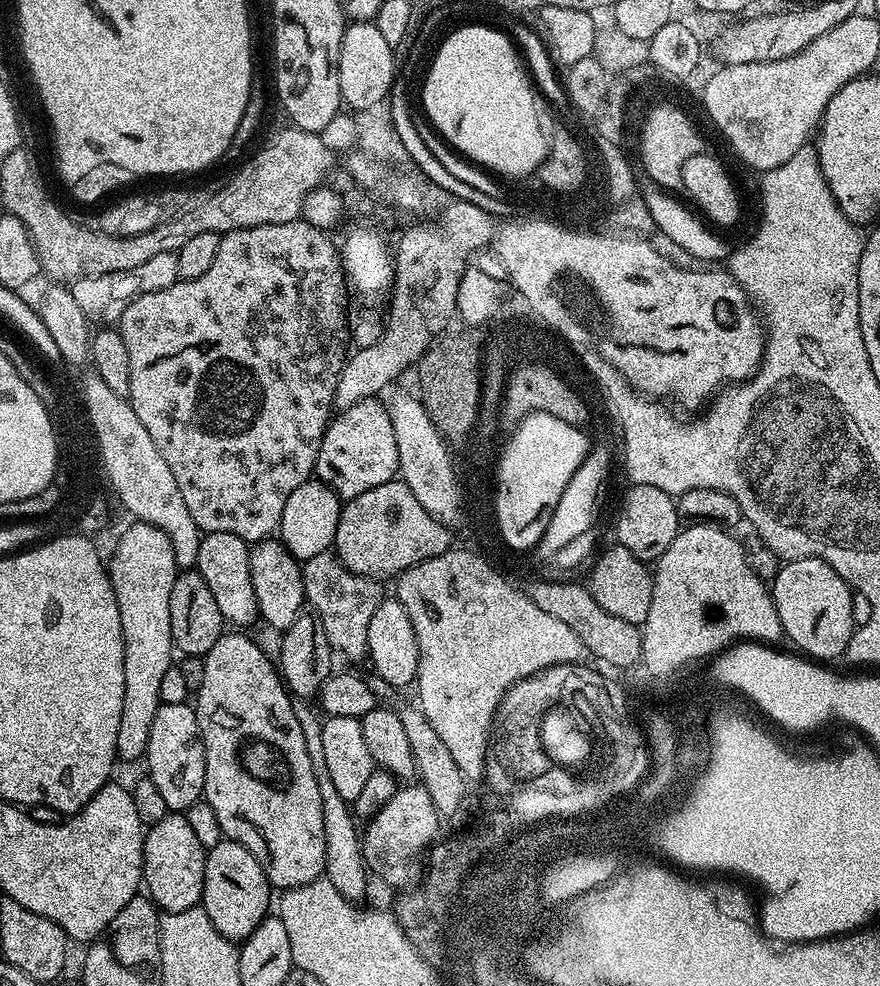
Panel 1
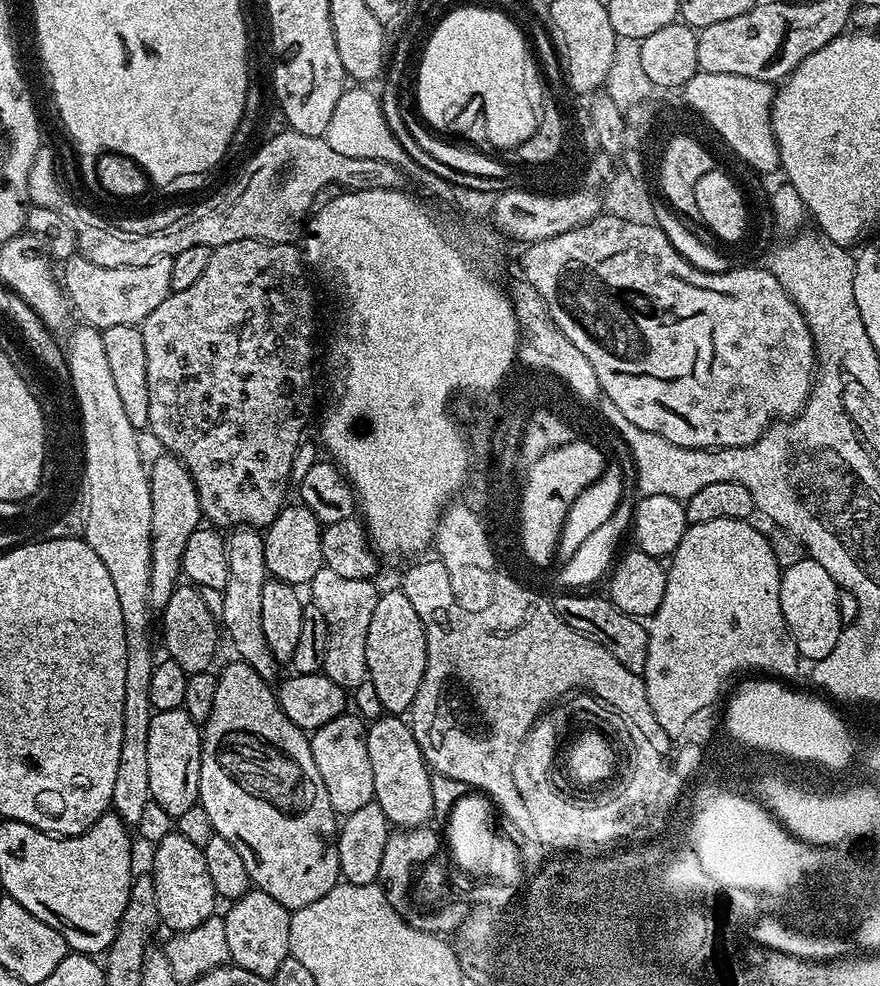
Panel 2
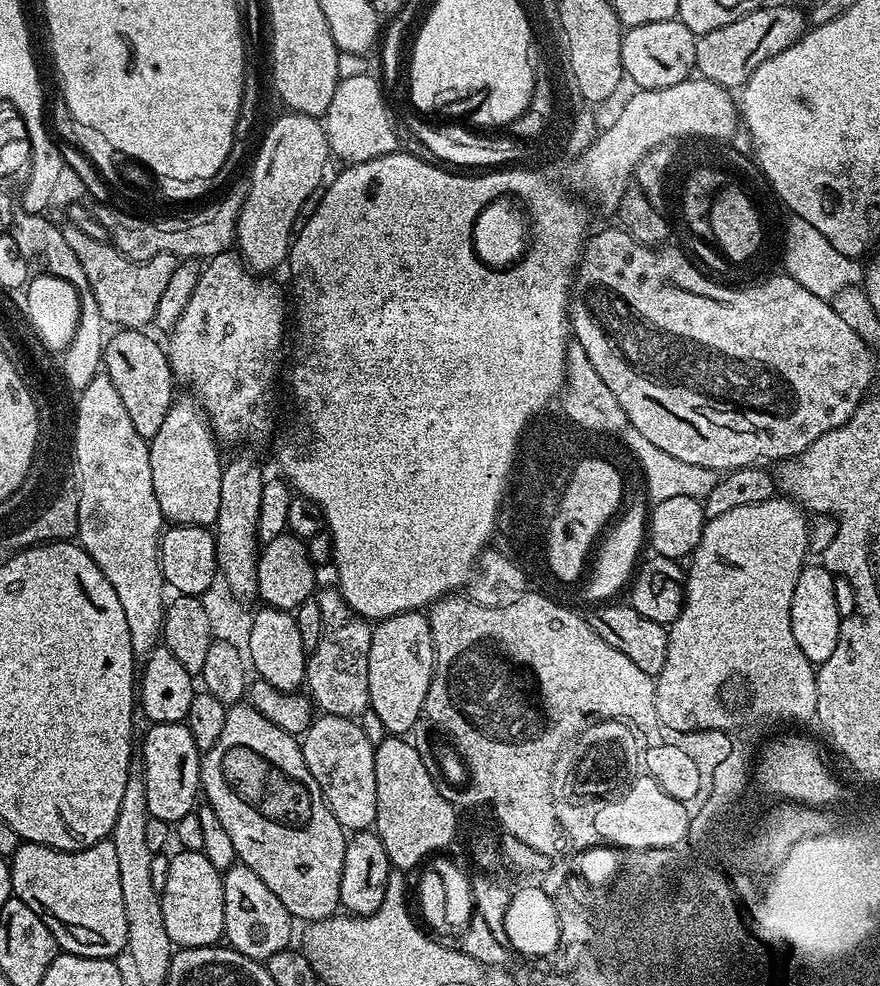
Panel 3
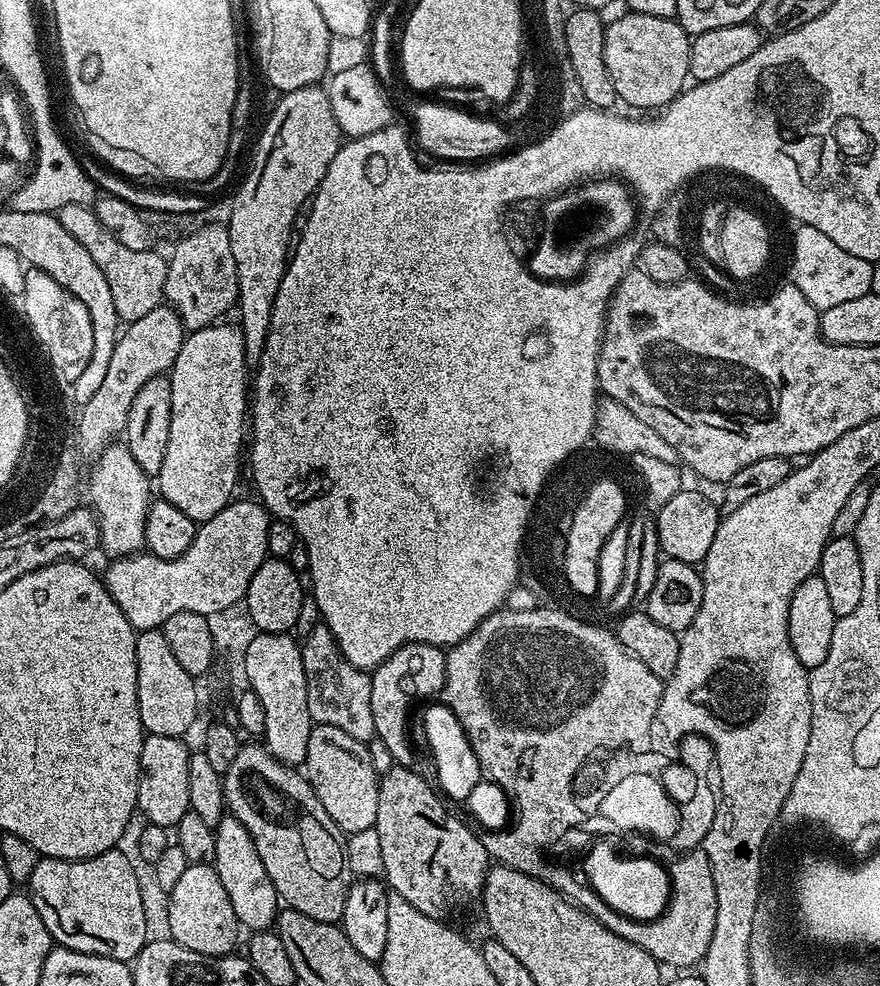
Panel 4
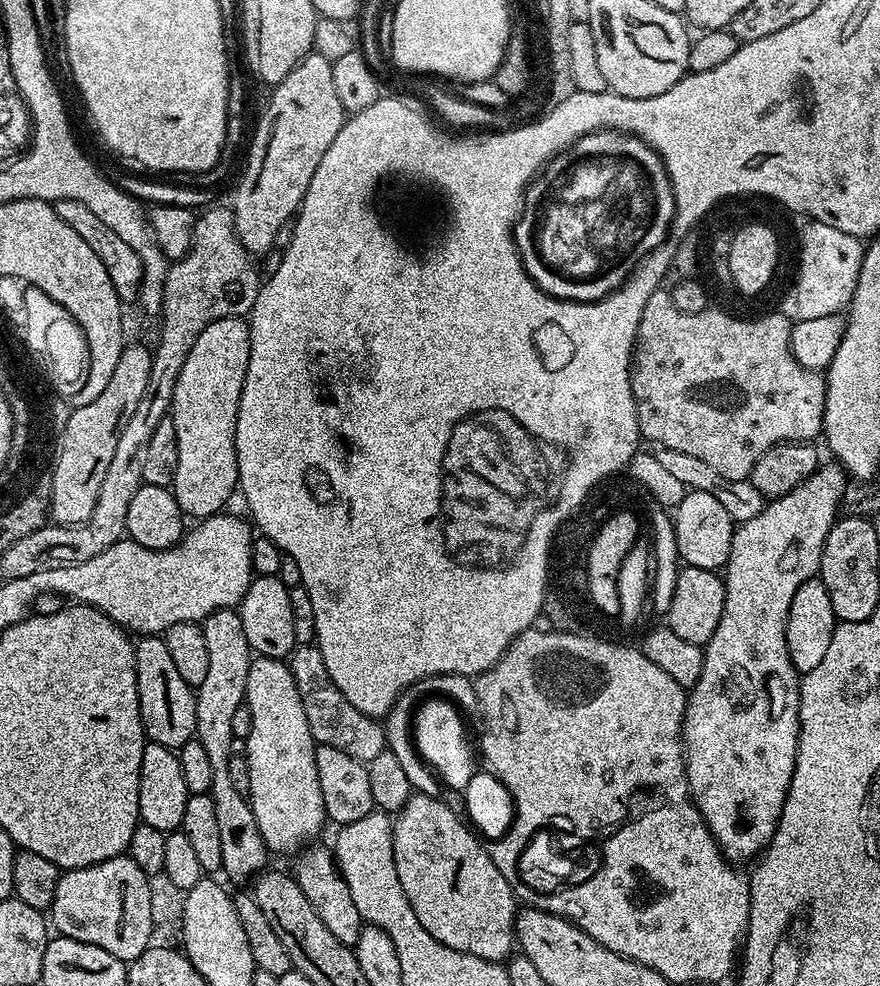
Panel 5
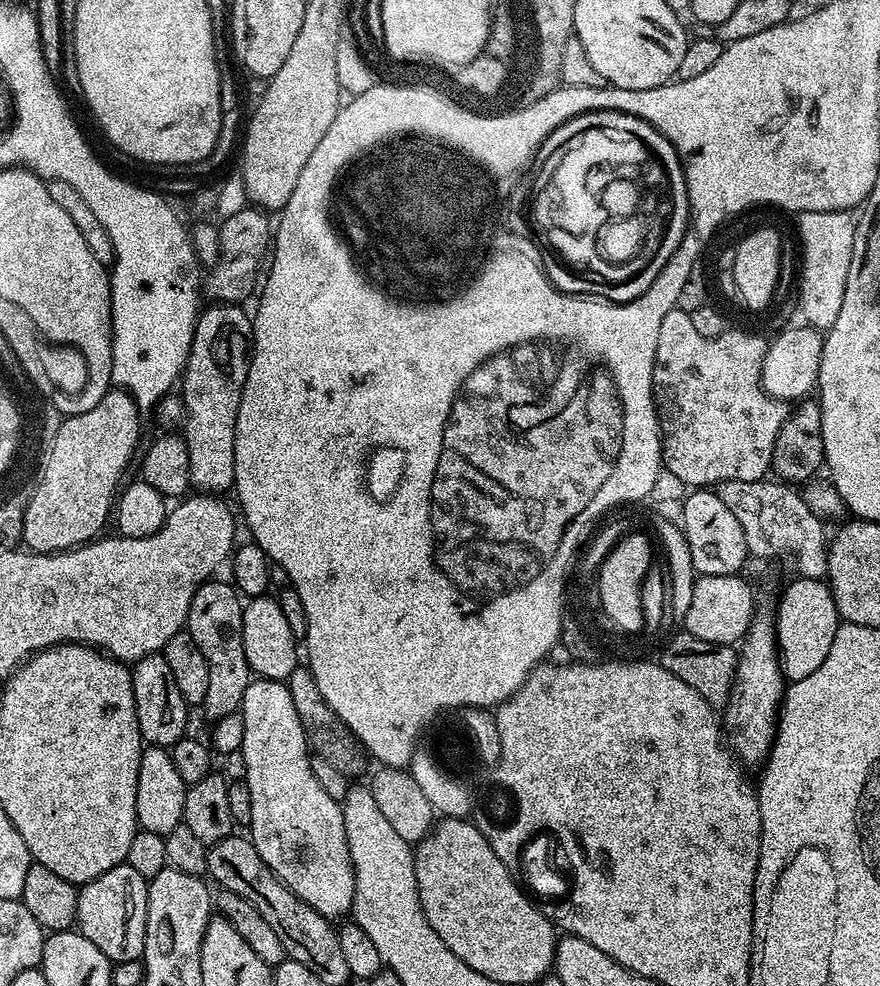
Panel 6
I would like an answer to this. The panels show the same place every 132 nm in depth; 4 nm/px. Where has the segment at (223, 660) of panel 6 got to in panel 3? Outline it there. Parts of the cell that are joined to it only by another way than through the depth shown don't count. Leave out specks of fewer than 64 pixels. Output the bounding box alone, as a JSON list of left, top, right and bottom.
[223,862,294,962]

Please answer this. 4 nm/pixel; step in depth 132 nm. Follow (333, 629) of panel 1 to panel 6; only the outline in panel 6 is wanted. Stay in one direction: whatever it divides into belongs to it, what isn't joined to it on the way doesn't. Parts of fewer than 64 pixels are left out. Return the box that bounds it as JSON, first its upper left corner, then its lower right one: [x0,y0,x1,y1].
[286,666,370,778]

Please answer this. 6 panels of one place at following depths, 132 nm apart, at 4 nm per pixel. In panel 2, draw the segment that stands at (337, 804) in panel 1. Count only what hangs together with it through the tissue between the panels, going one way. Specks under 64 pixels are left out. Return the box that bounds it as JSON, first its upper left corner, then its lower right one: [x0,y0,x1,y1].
[219,526,278,681]

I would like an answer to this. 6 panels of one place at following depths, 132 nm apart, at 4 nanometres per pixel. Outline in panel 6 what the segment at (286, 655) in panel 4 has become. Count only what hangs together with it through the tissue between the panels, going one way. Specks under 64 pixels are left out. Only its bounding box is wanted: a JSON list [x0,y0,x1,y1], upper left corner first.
[240,678,354,921]

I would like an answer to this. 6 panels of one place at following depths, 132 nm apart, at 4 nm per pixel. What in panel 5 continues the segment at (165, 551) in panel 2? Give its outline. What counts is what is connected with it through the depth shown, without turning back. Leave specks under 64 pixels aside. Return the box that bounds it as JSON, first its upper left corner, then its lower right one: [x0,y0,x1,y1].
[170,316,250,517]

